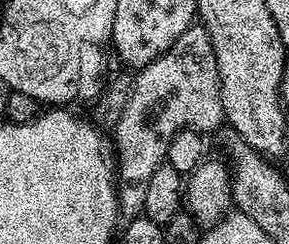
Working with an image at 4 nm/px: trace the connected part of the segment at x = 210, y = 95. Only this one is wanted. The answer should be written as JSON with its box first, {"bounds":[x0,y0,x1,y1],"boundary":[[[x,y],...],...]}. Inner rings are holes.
{"bounds":[115,24,224,220],"boundary":[[[193,24],[157,60],[134,75],[129,104],[125,104],[125,113],[115,125],[115,192],[119,195],[120,219],[130,220],[143,214],[149,180],[166,163],[173,136],[188,128],[208,132],[222,127],[224,122],[213,40],[209,40],[203,25]]]}

